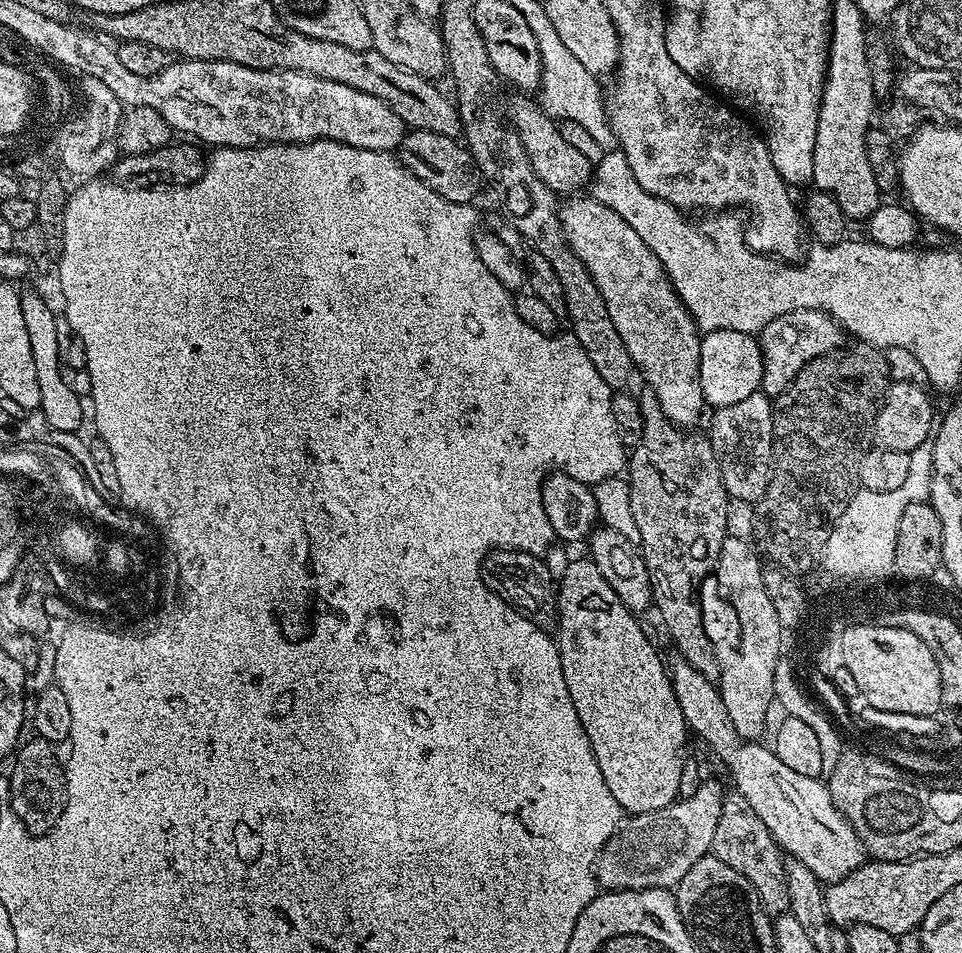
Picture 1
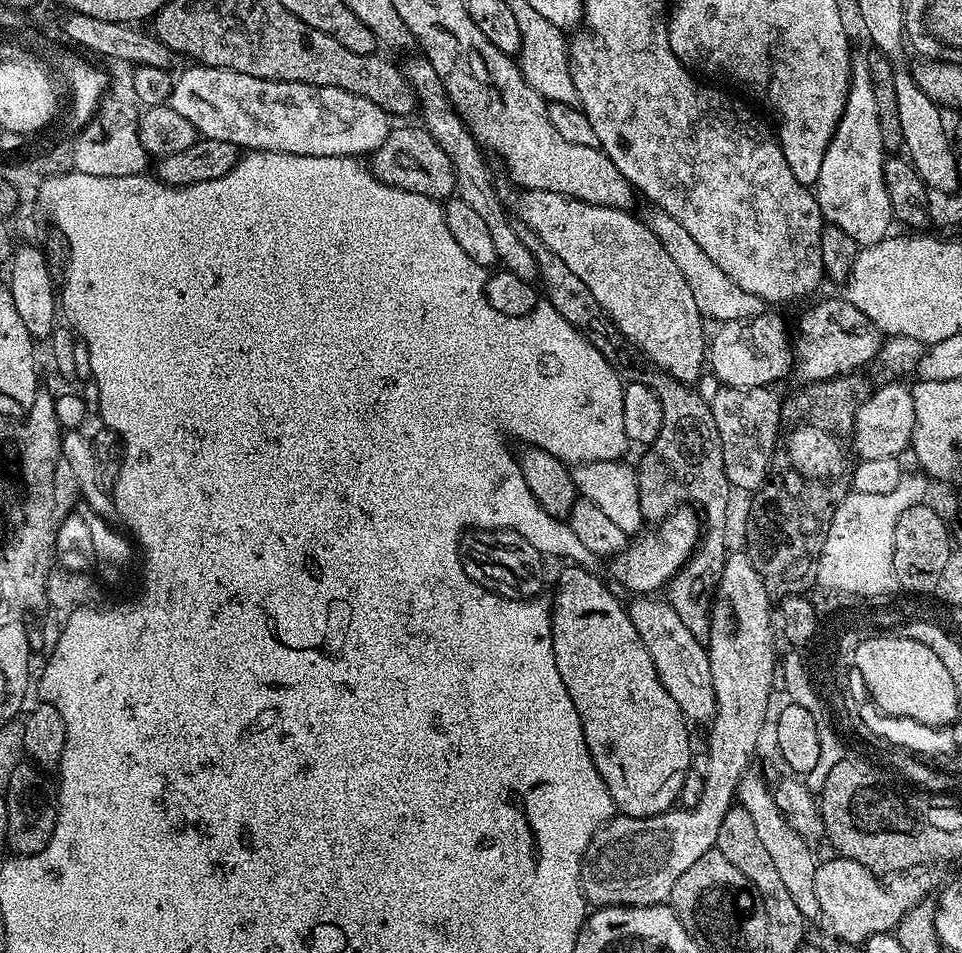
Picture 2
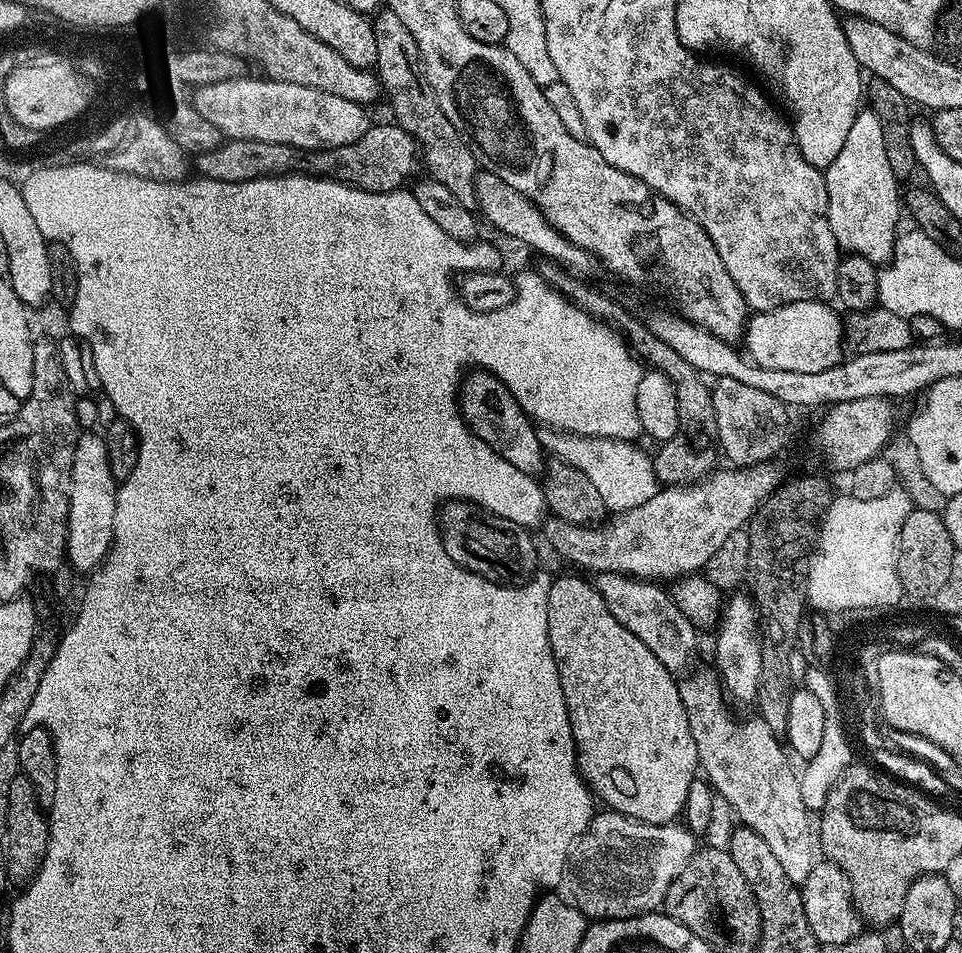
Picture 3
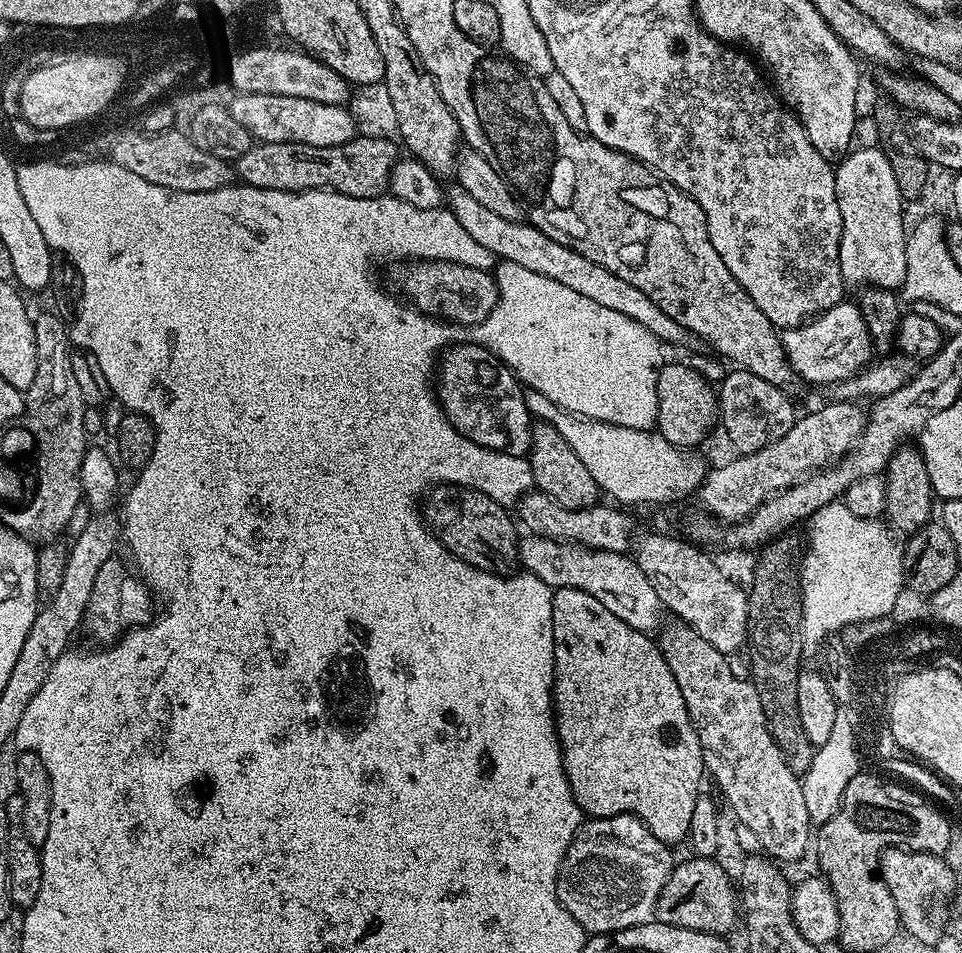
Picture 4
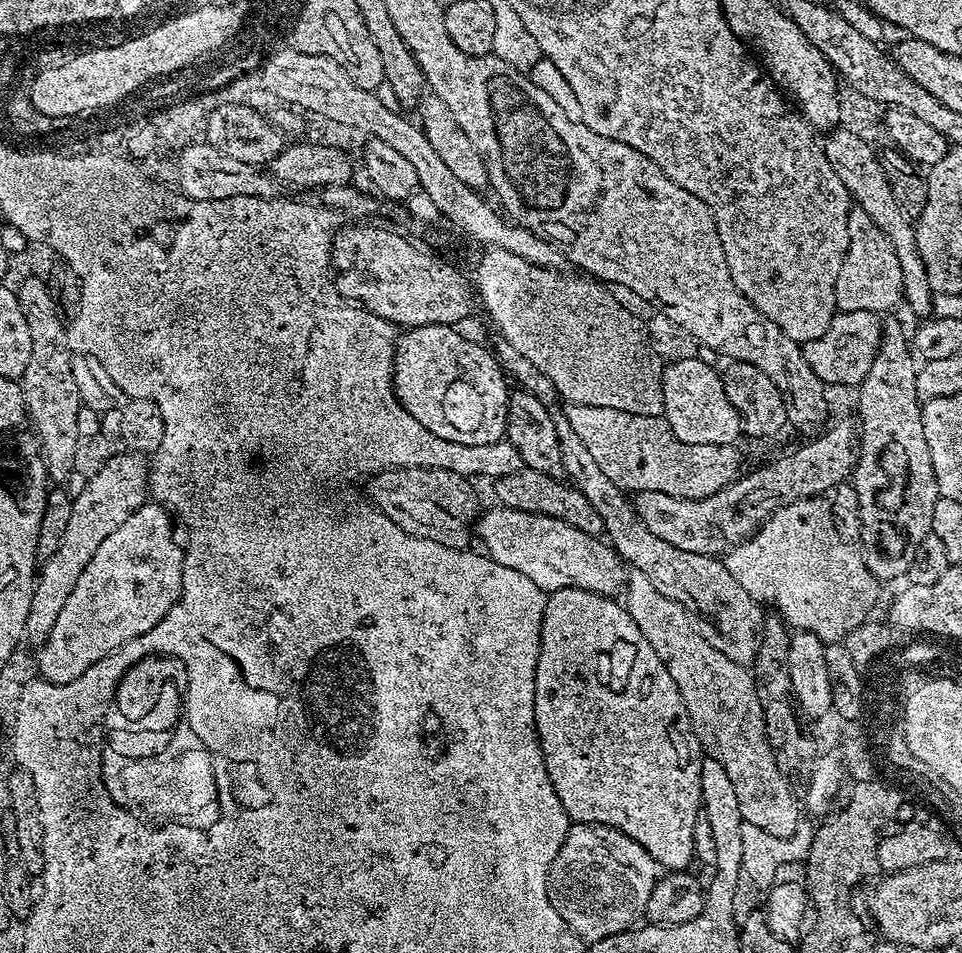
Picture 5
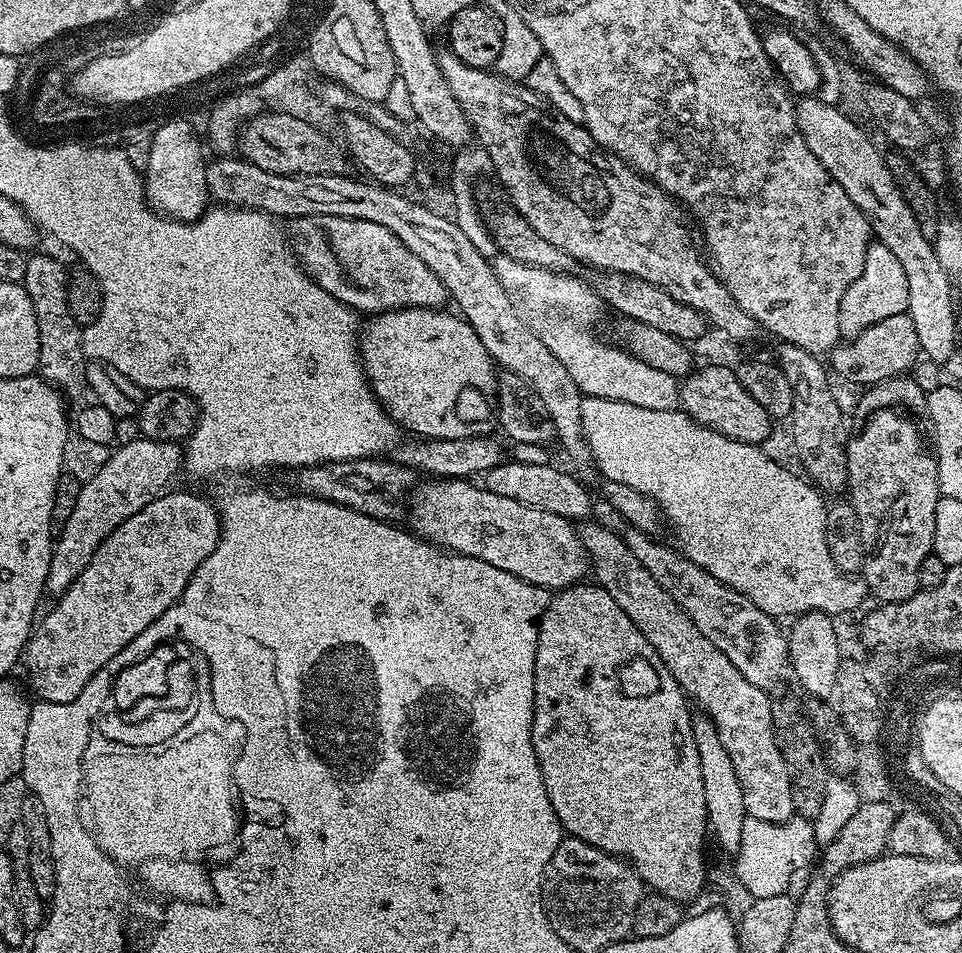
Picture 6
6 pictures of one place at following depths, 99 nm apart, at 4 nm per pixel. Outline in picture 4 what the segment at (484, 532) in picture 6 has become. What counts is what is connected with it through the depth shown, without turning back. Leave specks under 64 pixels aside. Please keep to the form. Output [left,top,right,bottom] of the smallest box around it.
[519,535,662,633]

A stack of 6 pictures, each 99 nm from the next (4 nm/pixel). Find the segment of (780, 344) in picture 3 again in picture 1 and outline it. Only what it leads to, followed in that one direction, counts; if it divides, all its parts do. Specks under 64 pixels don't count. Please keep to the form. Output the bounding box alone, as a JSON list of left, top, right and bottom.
[700,330,764,410]

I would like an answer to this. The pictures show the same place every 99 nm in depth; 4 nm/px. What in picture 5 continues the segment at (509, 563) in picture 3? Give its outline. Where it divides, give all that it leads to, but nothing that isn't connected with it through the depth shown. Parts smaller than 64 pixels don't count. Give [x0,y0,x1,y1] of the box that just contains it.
[366,468,481,549]

